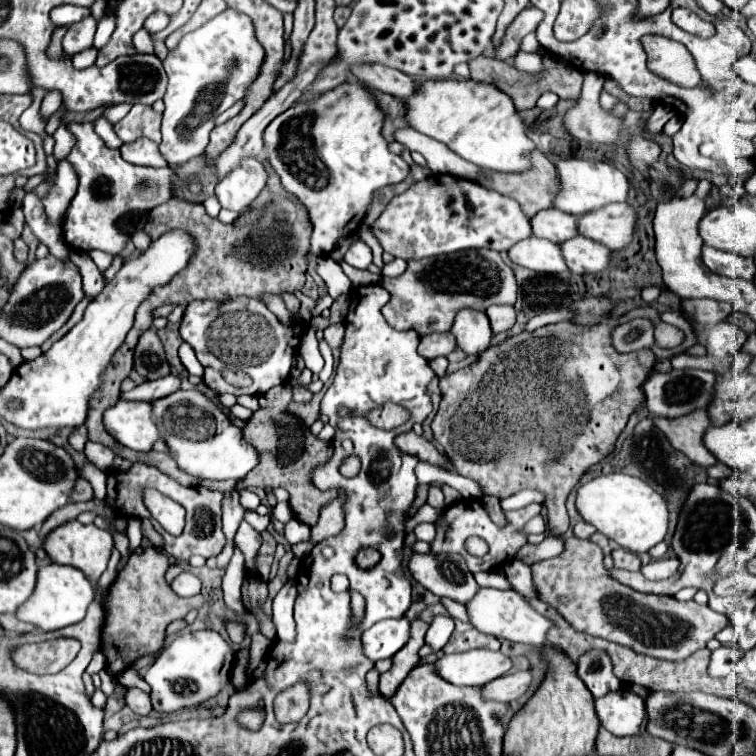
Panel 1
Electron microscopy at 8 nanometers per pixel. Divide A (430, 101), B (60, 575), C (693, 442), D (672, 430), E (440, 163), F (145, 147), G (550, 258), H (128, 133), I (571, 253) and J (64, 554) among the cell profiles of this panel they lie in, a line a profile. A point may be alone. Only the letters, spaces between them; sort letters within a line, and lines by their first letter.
A
B
C D
E
F
G
H
I
J

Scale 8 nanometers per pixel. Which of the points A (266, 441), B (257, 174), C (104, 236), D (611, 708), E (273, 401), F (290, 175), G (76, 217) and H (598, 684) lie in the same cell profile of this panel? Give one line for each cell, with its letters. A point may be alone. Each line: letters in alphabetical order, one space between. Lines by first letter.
A E
B
C G
D
F
H

